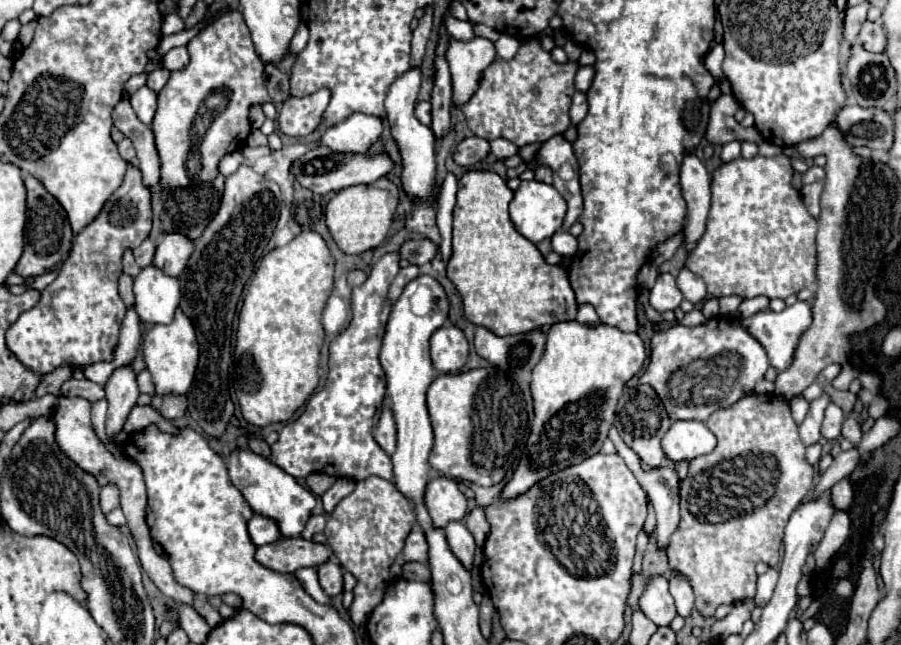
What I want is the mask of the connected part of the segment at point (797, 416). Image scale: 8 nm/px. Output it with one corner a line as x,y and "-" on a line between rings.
790,401
790,407
792,407
792,417
794,417
794,421
800,425
802,419
806,417
806,411
810,409
810,403
808,403
808,401

